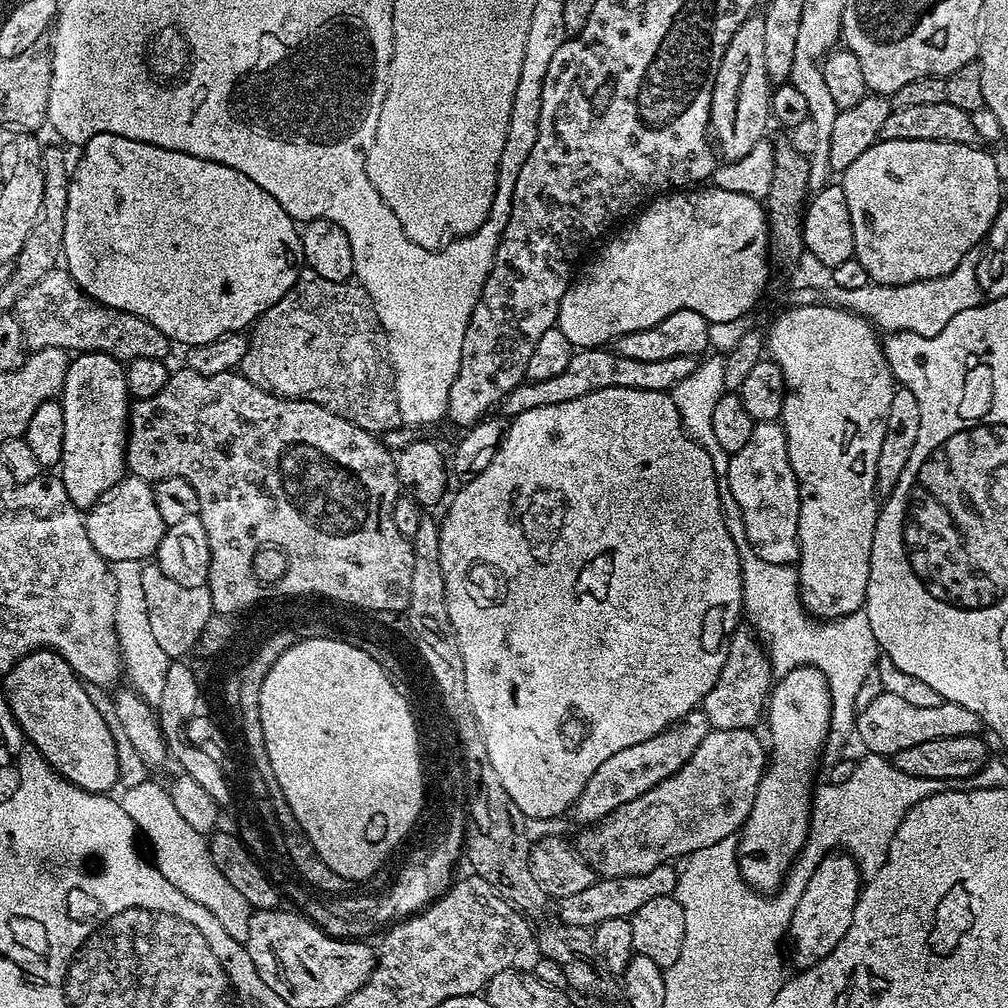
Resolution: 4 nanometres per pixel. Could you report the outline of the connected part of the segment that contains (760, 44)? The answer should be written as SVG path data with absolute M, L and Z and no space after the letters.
M753 14L734 30L734 38L722 54L712 91L710 132L725 161L742 158L758 141L765 139L770 125L770 85L766 74L766 22L763 15Z

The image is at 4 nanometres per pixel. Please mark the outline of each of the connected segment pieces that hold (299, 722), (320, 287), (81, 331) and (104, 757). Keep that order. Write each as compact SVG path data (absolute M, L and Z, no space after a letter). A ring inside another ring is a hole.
M328 634L310 637L297 641L270 668L261 686L261 722L265 734L266 751L270 754L271 769L274 770L286 802L296 819L296 825L306 834L306 838L314 846L318 858L334 870L334 874L342 874L350 882L368 880L384 864L384 859L392 851L401 847L404 835L414 814L414 806L420 801L420 784L416 781L416 765L414 763L414 738L412 736L412 719L406 715L403 701L399 701L396 692L391 692L393 678L382 666L344 638L331 640Z
M301 271L291 290L251 325L246 358L242 358L238 371L254 382L254 386L270 394L326 406L326 410L367 432L383 434L401 427L388 340L374 310L374 302L359 282L330 282L330 278L322 278L314 271Z
M57 270L46 274L46 278L42 278L38 282L34 282L34 286L30 286L30 290L26 290L26 294L22 294L16 300L16 307L14 309L16 321L22 326L22 334L24 335L24 343L29 349L35 350L38 348L62 348L72 354L80 354L76 352L105 352L108 356L113 356L116 360L127 362L129 360L137 360L138 358L154 358L155 360L164 360L167 357L168 347L170 341L166 334L162 334L162 330L158 330L158 326L154 326L150 322L146 322L146 318L130 314L126 310L118 310L117 308L107 308L104 304L99 304L97 300L89 298L85 292L74 282L72 275L67 270Z
M51 650L31 652L3 677L8 705L24 737L62 778L87 792L111 793L120 779L117 737L112 736L98 705L63 656Z

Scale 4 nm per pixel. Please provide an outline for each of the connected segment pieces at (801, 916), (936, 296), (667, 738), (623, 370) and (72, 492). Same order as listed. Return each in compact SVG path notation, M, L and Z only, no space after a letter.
M847 851L830 852L818 862L814 874L810 874L810 882L806 882L806 890L802 890L802 898L798 898L794 906L786 929L786 940L789 945L792 943L792 960L797 969L813 968L842 942L846 930L850 930L861 887L860 868Z
M973 250L963 256L962 262L950 274L939 276L936 279L892 285L869 282L861 289L847 290L836 285L832 272L827 270L825 264L820 262L814 254L804 252L788 274L793 294L789 303L793 307L824 305L831 308L842 308L855 312L886 332L912 332L920 337L933 337L940 334L943 327L955 315L960 314L963 310L976 308L983 301L984 295L981 287L978 286L977 278L979 260L979 253Z
M697 710L686 714L666 730L654 734L654 738L646 738L646 742L638 742L638 746L626 746L626 750L618 750L614 758L606 758L606 762L602 762L602 766L594 770L590 782L586 782L582 794L576 799L574 813L581 820L581 825L595 824L597 820L602 820L618 810L618 806L646 794L646 790L658 786L658 782L682 770L682 766L690 762L694 750L698 750L702 738L706 738L709 730L706 714Z
M601 346L598 348L581 348L573 351L570 362L562 374L554 374L554 378L545 380L528 380L519 384L506 398L500 401L498 408L505 417L526 414L526 410L534 410L538 406L550 406L558 402L570 402L570 398L582 398L582 394L594 394L594 390L610 390L625 388L626 390L654 390L671 393L682 378L694 374L697 357L679 356L678 358L662 358L658 362L638 362L638 358L622 358L614 350Z
M69 359L62 393L66 438L62 438L58 475L66 486L70 502L74 502L76 508L87 510L103 500L112 491L114 482L124 479L126 475L126 425L130 404L123 395L112 396L110 389L103 388L102 365L79 364L76 360L79 359Z

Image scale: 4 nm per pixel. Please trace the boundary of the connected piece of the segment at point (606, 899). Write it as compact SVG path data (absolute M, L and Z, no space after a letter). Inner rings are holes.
M663 864L654 866L654 870L646 874L598 878L593 884L586 886L586 890L581 890L579 894L570 894L570 898L562 898L558 901L559 923L594 930L610 918L629 919L641 906L646 906L650 898L673 895L676 891L677 875L677 869L672 864Z

